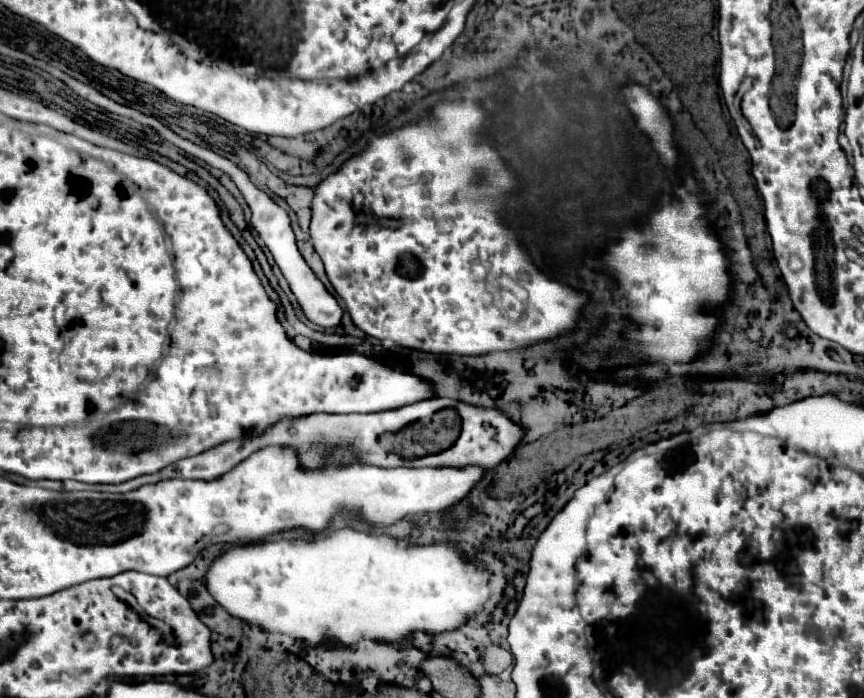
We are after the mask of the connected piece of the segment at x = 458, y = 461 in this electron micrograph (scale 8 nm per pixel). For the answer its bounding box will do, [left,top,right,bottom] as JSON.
[445,399,523,469]

